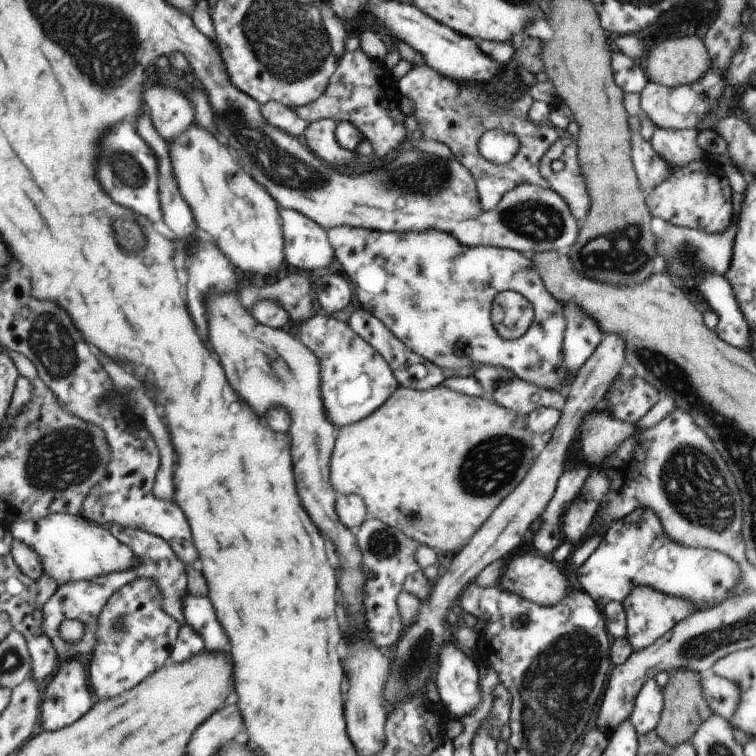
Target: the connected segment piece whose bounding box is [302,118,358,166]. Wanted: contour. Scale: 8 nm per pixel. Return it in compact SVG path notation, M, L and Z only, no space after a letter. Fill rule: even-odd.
M331 118L315 121L305 130L302 139L317 156L333 166L354 166L352 162L358 155L340 145L336 130L338 122Z

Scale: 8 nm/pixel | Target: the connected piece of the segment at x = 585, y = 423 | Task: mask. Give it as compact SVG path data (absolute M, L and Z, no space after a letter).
M587 412L581 420L580 428L577 430L578 451L581 453L581 458L588 466L597 464L601 467L601 462L605 460L607 454L613 454L617 450L617 446L629 438L633 432L637 430L634 423L619 422L619 420L612 419L606 412Z

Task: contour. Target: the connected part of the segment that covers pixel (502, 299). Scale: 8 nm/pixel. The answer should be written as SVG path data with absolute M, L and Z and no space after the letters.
M501 291L492 303L491 319L496 332L505 340L520 337L531 324L533 308L518 292Z

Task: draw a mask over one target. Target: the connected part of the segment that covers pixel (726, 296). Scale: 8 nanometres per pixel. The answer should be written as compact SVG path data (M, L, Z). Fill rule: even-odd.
M703 274L697 280L697 288L694 290L704 307L717 314L717 324L714 328L717 336L735 348L748 350L751 341L748 321L745 320L733 294L733 288L725 276Z

